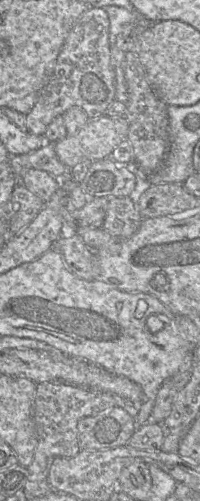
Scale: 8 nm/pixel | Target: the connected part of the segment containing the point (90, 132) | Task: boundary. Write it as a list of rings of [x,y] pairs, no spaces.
[[[102,115],[88,123],[76,134],[67,135],[53,144],[53,149],[62,164],[67,168],[75,168],[83,162],[95,162],[110,158],[114,149],[123,141],[128,140],[128,121],[125,117]]]

